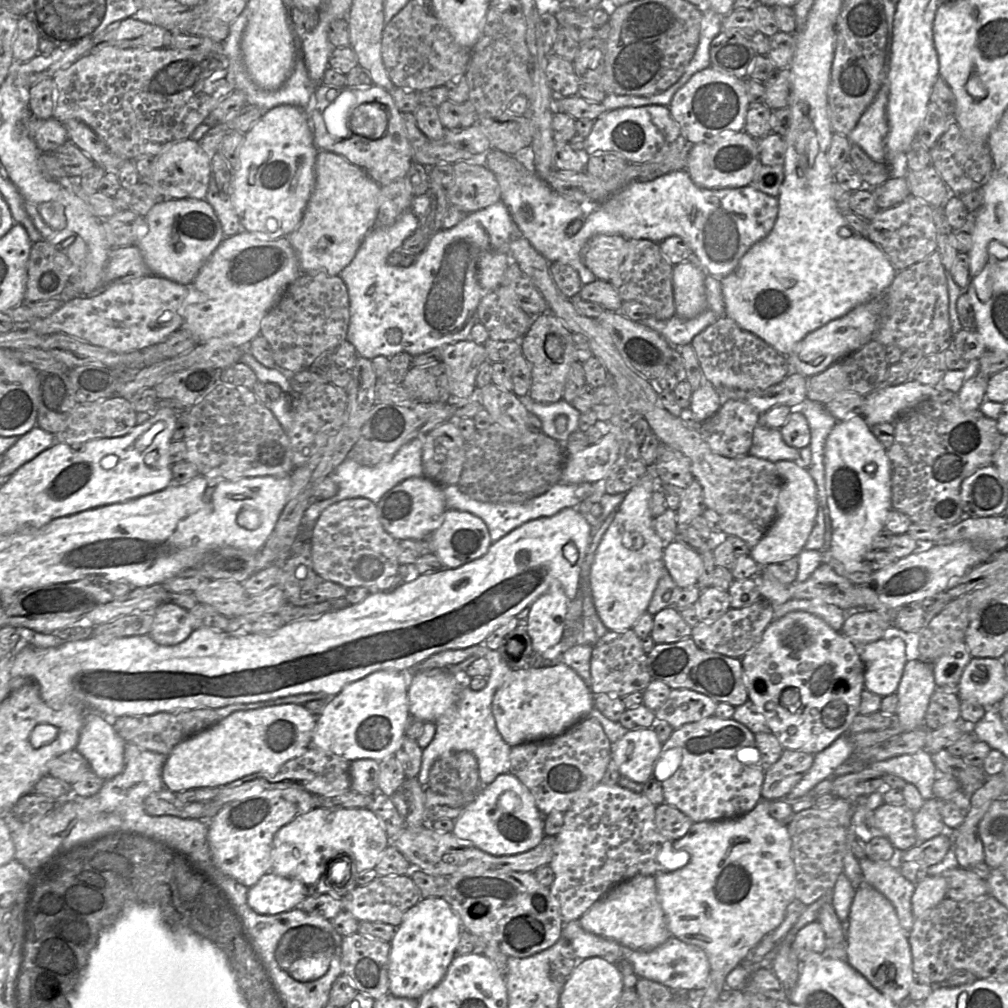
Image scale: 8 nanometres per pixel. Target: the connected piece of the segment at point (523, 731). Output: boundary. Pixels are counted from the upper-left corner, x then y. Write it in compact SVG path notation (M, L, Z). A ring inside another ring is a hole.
M563 663L547 668L512 669L492 699L497 730L511 747L531 741L554 738L589 716L594 694L582 678Z

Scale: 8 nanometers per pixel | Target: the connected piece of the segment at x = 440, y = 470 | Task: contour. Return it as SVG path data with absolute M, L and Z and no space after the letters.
M456 421L445 422L425 436L422 450L424 477L439 486L457 485L465 461L465 440Z

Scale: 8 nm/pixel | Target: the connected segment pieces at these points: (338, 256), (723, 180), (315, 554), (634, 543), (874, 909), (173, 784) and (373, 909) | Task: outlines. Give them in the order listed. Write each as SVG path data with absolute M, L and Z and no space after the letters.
M328 151L318 152L316 163L315 163L315 184L314 184L313 192L305 208L302 221L295 231L293 231L290 235L286 237L282 237L282 238L288 238L291 246L293 247L296 253L298 264L302 273L325 273L329 276L337 276L341 273L341 271L346 266L348 266L351 263L361 243L363 242L367 234L375 226L375 222L378 214L378 208L379 208L380 191L381 191L381 186L377 182L375 182L362 168L351 164L345 158L333 152L328 152Z
M724 131L709 140L692 145L683 170L702 188L723 189L751 185L758 169L758 140L745 131Z
M353 498L341 500L337 503L334 503L327 507L319 516L315 522L312 531L310 533L309 542L311 544L311 557L313 563L314 572L322 577L324 580L337 583L346 589L352 587L364 587L369 591L387 591L395 587L386 587L386 584L391 581L398 572L399 572L399 563L397 561L397 541L392 538L382 527L377 514L377 506L372 503L370 500L365 498Z
M650 465L641 480L626 493L614 520L603 535L588 577L597 616L608 631L632 629L647 611L653 592L664 571L664 547L652 527L649 501L660 482Z
M863 881L856 889L845 924L846 958L854 969L882 994L899 1004L908 997L914 977L908 932L901 926L892 903Z
M296 704L232 713L172 749L162 770L163 786L177 794L203 787L223 787L254 773L275 774L285 762L311 747L316 718Z
M377 875L374 880L364 886L357 886L348 895L341 898L343 911L351 913L359 922L381 922L398 927L408 910L422 899L421 893L407 875Z

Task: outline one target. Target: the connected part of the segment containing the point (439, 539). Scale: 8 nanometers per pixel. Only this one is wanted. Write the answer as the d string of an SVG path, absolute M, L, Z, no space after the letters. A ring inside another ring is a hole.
M446 509L440 526L431 534L434 553L444 569L456 569L482 557L492 544L485 523L477 516L458 510Z

